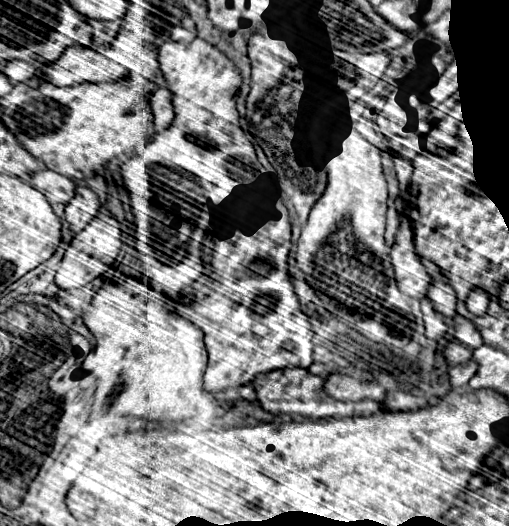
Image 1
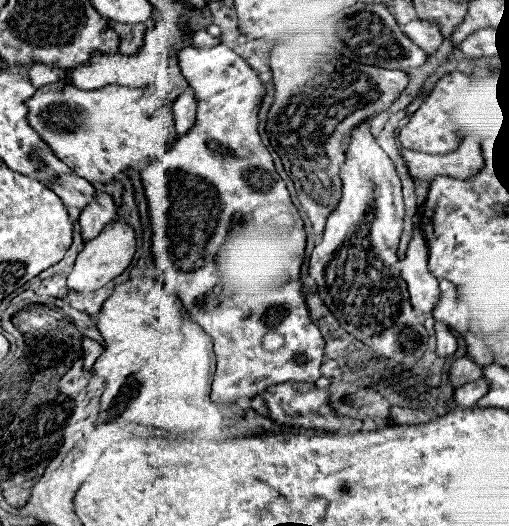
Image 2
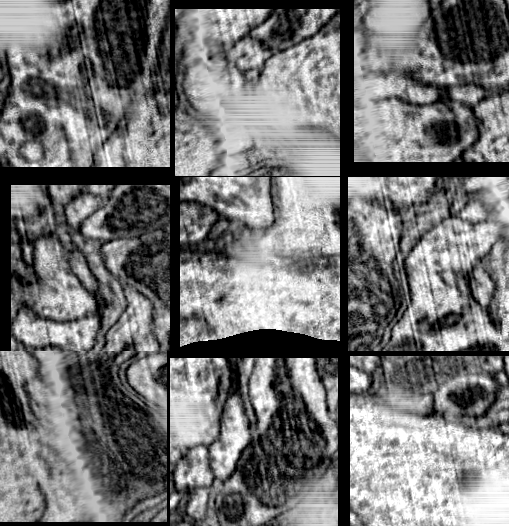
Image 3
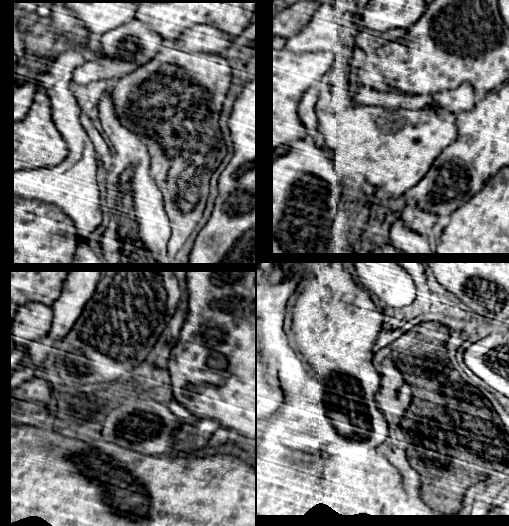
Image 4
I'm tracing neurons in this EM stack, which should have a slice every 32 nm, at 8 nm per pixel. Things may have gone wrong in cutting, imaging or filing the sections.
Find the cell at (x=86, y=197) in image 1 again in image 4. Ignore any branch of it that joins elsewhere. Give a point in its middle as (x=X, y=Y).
(x=416, y=248)

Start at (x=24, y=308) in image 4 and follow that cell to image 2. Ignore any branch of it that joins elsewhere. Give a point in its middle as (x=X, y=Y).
(x=453, y=309)

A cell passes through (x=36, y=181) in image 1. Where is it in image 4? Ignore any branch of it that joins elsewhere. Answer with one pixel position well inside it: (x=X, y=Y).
(x=415, y=218)

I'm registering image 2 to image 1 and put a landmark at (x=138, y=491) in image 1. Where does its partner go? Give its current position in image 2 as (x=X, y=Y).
(x=143, y=496)

